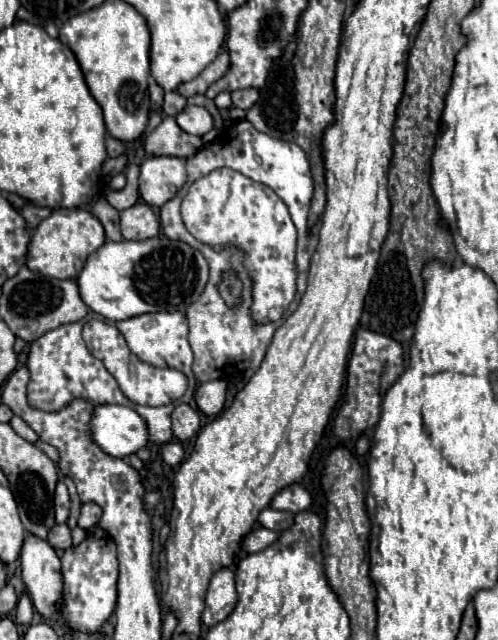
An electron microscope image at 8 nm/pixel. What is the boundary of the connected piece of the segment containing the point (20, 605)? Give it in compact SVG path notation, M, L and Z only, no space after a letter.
M21 594L19 602L17 602L17 622L21 624L29 624L33 618L33 604L31 598L27 594Z

